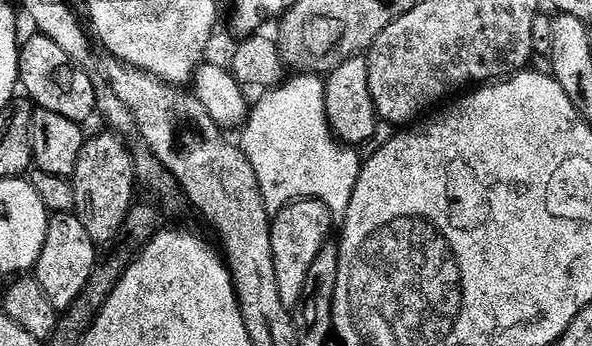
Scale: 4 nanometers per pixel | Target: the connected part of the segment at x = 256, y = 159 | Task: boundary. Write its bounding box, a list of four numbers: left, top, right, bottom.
[238,73,362,213]

